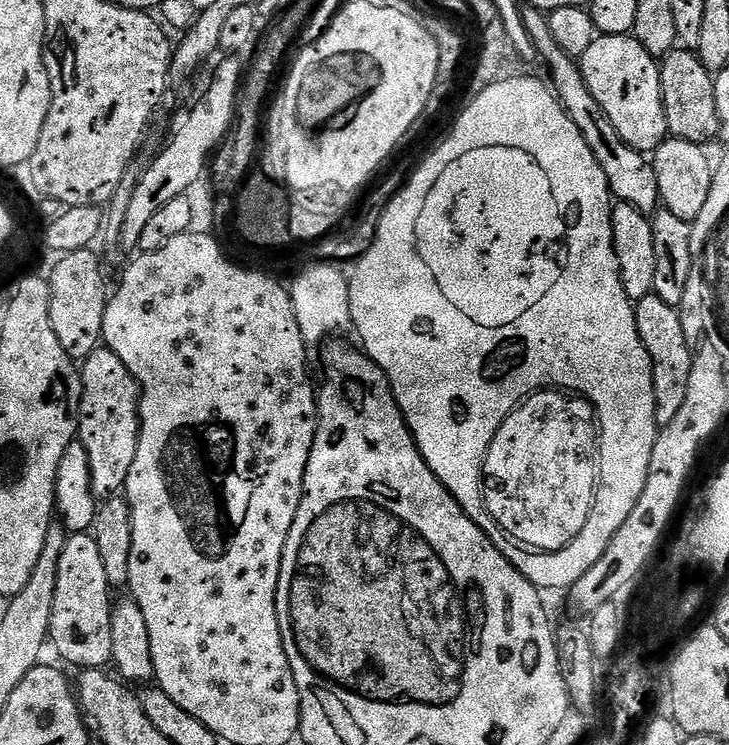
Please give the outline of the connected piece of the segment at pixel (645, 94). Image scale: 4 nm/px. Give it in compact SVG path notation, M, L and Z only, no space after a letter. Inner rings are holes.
M629 34L626 36L601 36L578 58L579 68L584 75L586 86L598 105L605 112L610 125L634 151L643 154L655 153L657 146L669 139L668 127L666 126L666 110L662 106L662 86L660 85L660 66L657 57L649 54L643 46L636 41L636 37Z

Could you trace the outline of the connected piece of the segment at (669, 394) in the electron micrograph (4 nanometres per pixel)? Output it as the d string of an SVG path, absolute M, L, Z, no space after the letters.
M650 295L635 301L636 325L650 354L652 373L654 374L654 402L656 403L656 422L663 426L674 422L682 402L686 402L686 386L690 386L690 366L694 355L693 345L688 343L687 335L682 330L682 318L678 308L672 308L662 298Z

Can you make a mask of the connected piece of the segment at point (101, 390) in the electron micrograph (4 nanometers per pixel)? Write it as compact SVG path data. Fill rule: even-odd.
M107 346L95 348L82 361L80 368L82 394L80 395L80 427L78 438L82 446L86 446L86 458L90 458L90 486L92 493L98 498L117 495L123 489L126 478L130 474L130 466L134 466L134 454L138 450L138 434L140 433L140 387L126 370L122 358L114 354Z

